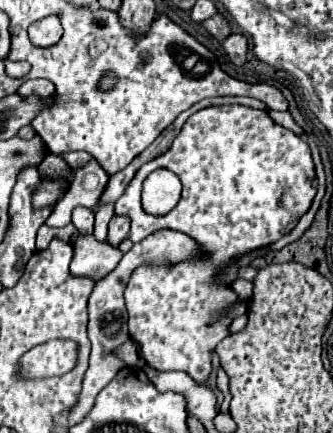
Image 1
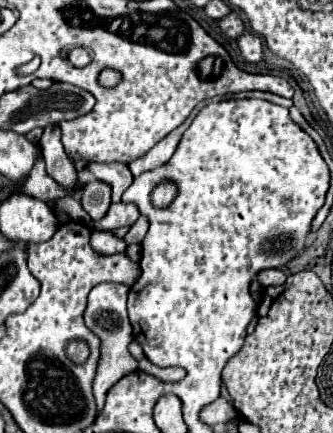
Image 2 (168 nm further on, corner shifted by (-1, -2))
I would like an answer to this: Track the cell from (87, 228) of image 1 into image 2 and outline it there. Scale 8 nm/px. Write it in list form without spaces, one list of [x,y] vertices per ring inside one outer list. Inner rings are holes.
[[[48,125],[44,129],[40,147],[46,163],[46,173],[64,189],[78,189],[78,171],[62,147],[58,125]]]

